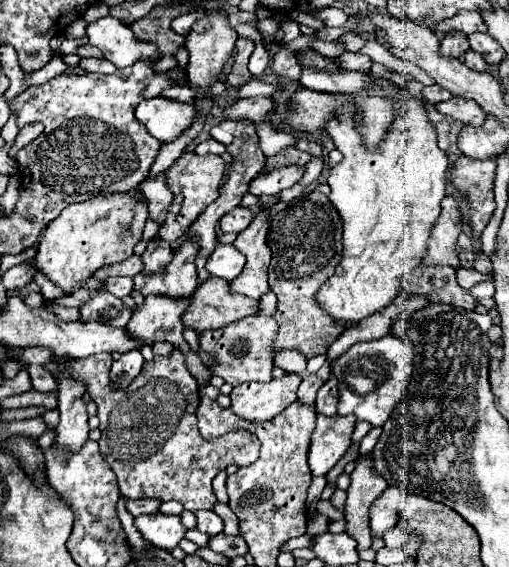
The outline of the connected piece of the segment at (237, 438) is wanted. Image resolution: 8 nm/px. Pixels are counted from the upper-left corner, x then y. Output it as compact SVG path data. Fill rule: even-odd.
M172 349L170 355L156 355L152 361L146 361L138 379L126 391L112 391L110 387L109 370L113 363L109 353L98 353L86 359L72 359L64 367L58 365L56 359L44 365L46 371L58 375L60 371L86 385L86 393L98 405L98 419L100 419L100 453L108 461L110 469L118 477L120 495L126 499L160 499L160 501L180 501L184 509L198 511L198 509L214 509L216 495L212 491L212 479L224 471L228 465L250 465L258 459L260 441L249 431L232 431L218 437L216 441L204 441L198 435L196 427L196 403L200 401L200 391L196 379L186 369L186 355L180 349Z

